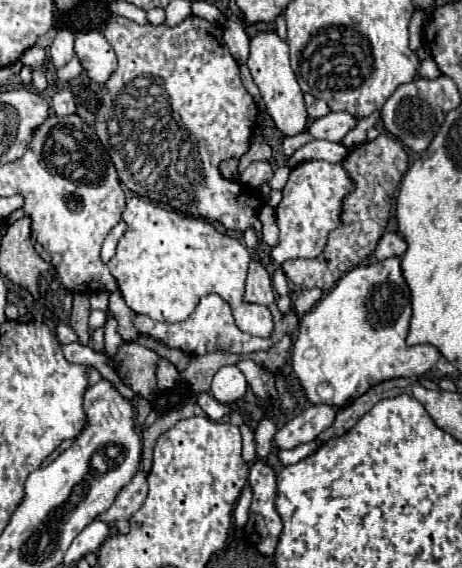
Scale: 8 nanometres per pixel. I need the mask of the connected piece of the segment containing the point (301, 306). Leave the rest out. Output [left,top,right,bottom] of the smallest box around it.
[294,289,322,315]

